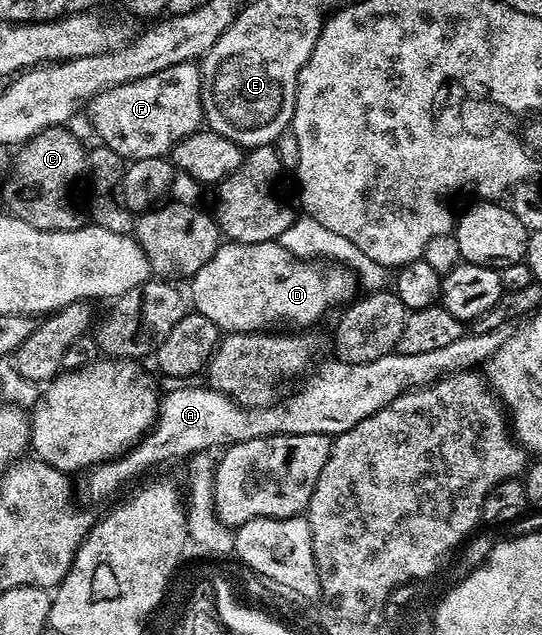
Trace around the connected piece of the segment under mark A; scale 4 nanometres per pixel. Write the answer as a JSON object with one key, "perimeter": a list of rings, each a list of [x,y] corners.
{"perimeter":[[[501,332],[491,334],[468,334],[455,338],[455,342],[443,346],[440,350],[430,350],[428,354],[403,354],[396,350],[387,353],[383,358],[375,358],[375,362],[363,362],[362,364],[347,364],[343,360],[330,358],[326,364],[318,363],[313,371],[304,377],[302,386],[298,392],[293,392],[289,397],[278,399],[265,408],[246,408],[244,404],[238,404],[230,396],[224,396],[208,386],[202,388],[173,388],[169,393],[162,395],[157,409],[157,421],[152,428],[145,433],[123,455],[114,460],[106,460],[85,473],[83,488],[86,494],[93,500],[103,500],[113,495],[125,482],[139,476],[143,471],[153,468],[156,464],[165,464],[168,460],[188,458],[197,452],[221,450],[231,444],[247,442],[260,436],[294,436],[295,434],[323,434],[327,437],[335,437],[341,432],[351,430],[363,422],[363,418],[371,418],[383,406],[395,402],[405,392],[412,388],[421,388],[425,384],[434,384],[442,376],[449,376],[453,372],[466,372],[484,365],[485,361],[499,350],[503,336]]]}

